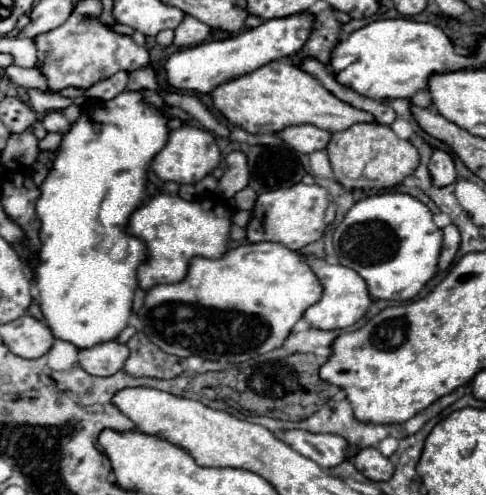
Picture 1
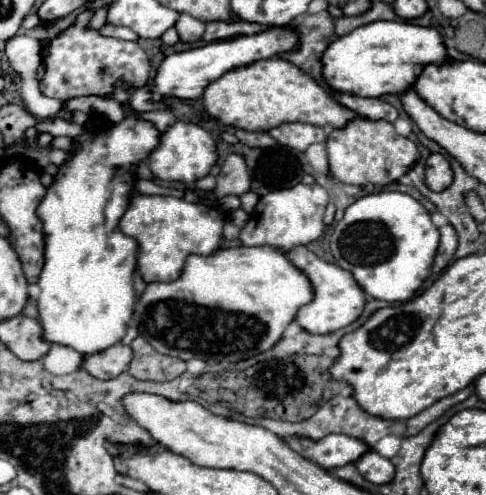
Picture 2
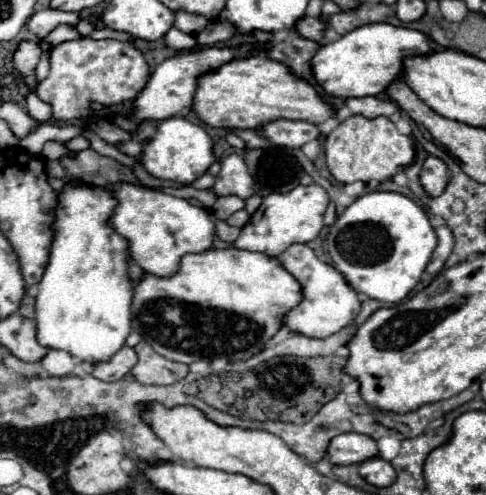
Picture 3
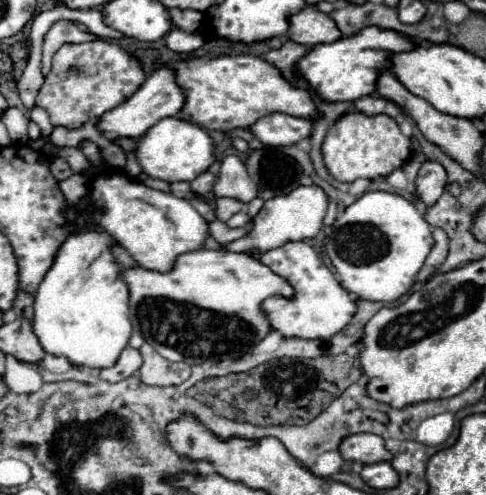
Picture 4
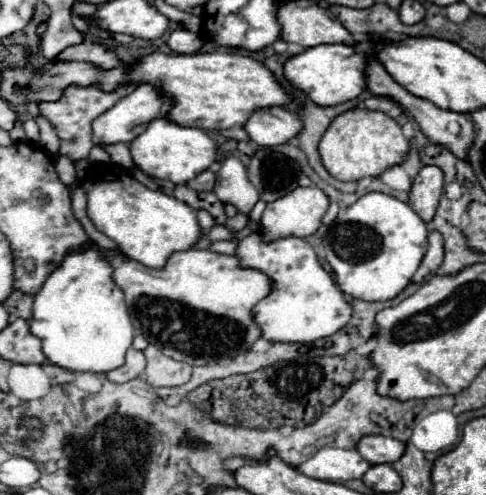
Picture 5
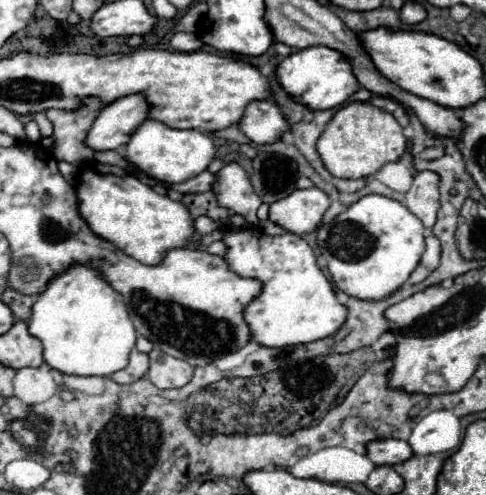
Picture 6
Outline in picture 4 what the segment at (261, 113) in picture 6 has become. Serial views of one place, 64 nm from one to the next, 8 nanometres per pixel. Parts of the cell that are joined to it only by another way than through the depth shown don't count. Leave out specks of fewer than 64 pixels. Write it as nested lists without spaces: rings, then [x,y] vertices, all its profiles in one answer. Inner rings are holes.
[[[276,112],[276,114],[260,118],[250,130],[262,144],[294,146],[296,142],[312,136],[312,122]]]

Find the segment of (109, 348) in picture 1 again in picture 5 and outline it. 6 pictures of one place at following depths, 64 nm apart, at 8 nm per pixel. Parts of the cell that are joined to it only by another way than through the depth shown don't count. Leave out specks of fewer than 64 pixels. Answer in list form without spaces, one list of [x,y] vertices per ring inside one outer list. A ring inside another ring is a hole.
[[[130,348],[130,350],[126,352],[126,362],[124,362],[120,368],[116,368],[116,370],[104,374],[104,376],[106,376],[110,382],[128,382],[128,380],[132,380],[132,378],[138,378],[138,376],[144,372],[144,368],[146,368],[146,358],[144,358],[144,354],[142,354],[140,350]]]

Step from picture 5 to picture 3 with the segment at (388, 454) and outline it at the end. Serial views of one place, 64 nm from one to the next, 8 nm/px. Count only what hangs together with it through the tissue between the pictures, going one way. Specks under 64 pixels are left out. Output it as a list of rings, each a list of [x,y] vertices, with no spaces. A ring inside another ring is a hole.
[[[340,434],[334,436],[326,448],[326,458],[334,466],[360,464],[372,456],[378,456],[376,440],[364,434]]]

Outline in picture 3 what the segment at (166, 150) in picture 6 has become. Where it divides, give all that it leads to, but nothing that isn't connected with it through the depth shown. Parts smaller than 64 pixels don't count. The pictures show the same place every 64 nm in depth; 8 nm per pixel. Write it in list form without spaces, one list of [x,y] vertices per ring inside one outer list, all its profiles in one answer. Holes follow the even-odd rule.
[[[176,116],[176,118],[162,120],[160,126],[158,126],[158,132],[144,146],[142,162],[144,162],[144,168],[154,178],[172,180],[172,182],[180,182],[180,184],[192,184],[214,162],[212,138],[208,136],[208,132],[202,126],[192,124],[192,122],[184,120],[184,118]]]

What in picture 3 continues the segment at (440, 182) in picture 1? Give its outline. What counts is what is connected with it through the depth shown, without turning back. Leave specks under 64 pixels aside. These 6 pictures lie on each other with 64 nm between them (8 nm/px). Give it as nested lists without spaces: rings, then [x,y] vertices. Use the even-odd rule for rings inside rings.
[[[428,156],[424,160],[424,168],[422,168],[422,174],[420,174],[420,182],[424,186],[424,190],[430,194],[430,196],[440,196],[448,184],[448,166],[436,158],[436,156]]]

